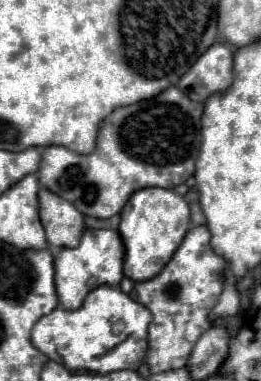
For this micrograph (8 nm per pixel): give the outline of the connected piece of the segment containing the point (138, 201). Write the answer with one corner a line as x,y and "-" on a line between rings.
151,187
135,191
121,211
121,225
119,225
119,233
125,245
125,261
123,261
125,277
133,281
153,279
161,271
161,267
169,263
169,259
173,257
173,253
177,251
181,239
189,229
191,229
189,205
173,189

